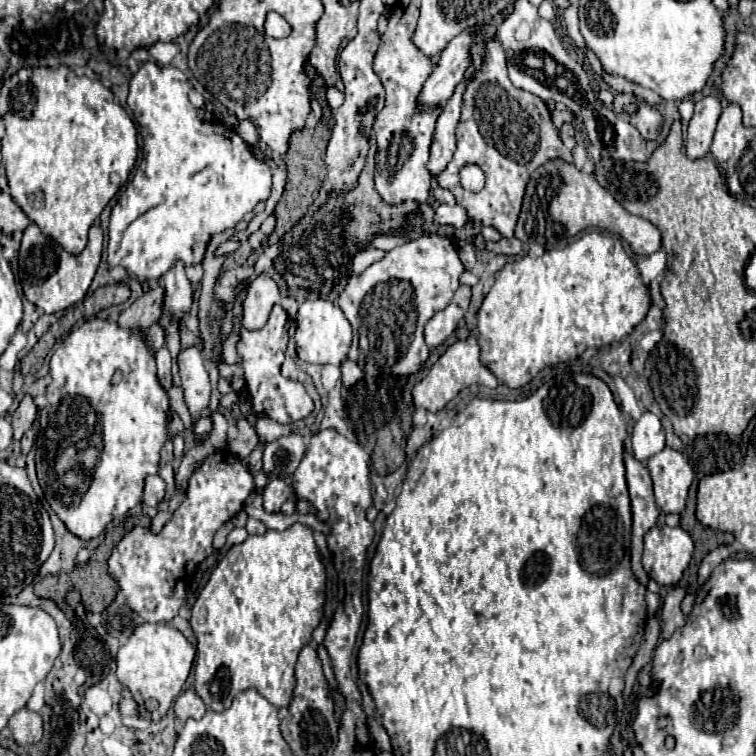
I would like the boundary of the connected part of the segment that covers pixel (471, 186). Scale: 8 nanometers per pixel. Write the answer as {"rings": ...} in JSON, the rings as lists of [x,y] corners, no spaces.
{"rings":[[[464,166],[462,172],[460,172],[460,178],[462,178],[462,186],[470,192],[478,192],[482,190],[484,186],[484,172],[478,168],[478,166]]]}

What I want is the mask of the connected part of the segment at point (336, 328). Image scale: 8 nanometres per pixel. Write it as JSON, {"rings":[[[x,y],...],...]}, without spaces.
{"rings":[[[306,300],[296,316],[296,350],[298,358],[310,364],[342,364],[352,342],[350,322],[342,314],[340,306],[328,300]]]}

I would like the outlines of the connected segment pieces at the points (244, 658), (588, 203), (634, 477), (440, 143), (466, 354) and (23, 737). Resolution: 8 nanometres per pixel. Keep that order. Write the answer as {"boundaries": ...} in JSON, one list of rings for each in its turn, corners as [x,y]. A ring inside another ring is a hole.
{"boundaries":[[[[296,522],[292,524],[290,528],[278,532],[278,530],[266,530],[266,534],[262,536],[248,536],[246,542],[238,544],[238,546],[232,546],[226,556],[218,562],[218,566],[214,568],[214,572],[210,574],[210,580],[208,584],[202,588],[200,596],[196,598],[194,606],[192,606],[192,630],[196,634],[196,642],[198,642],[198,664],[196,664],[196,682],[194,682],[194,688],[196,692],[200,694],[200,698],[206,702],[206,706],[210,710],[216,710],[216,712],[222,712],[226,710],[230,704],[232,704],[232,698],[246,690],[246,688],[256,688],[268,702],[272,702],[276,708],[282,708],[282,706],[288,706],[290,700],[292,700],[292,690],[294,690],[294,666],[296,666],[296,658],[298,658],[298,652],[302,650],[302,646],[306,646],[310,640],[312,640],[312,632],[316,630],[316,626],[320,624],[322,620],[322,610],[324,610],[324,600],[326,600],[326,568],[318,556],[318,548],[316,548],[316,542],[314,542],[314,530],[302,522]]],[[[562,160],[542,164],[526,186],[522,212],[516,226],[516,238],[522,242],[538,242],[550,250],[556,248],[558,240],[572,238],[590,226],[622,236],[636,254],[650,256],[660,248],[658,228],[652,222],[626,212],[624,206],[618,204],[614,196],[598,184],[594,174],[586,174],[574,164]]],[[[632,454],[624,458],[626,464],[626,480],[630,490],[630,502],[632,502],[632,572],[644,586],[648,584],[648,574],[642,568],[642,548],[644,548],[644,536],[650,528],[656,526],[656,520],[660,516],[656,504],[654,504],[654,490],[650,482],[650,474],[642,462],[638,462]]],[[[466,82],[458,84],[454,96],[446,102],[444,112],[440,114],[440,118],[436,122],[436,134],[434,134],[434,142],[432,142],[432,148],[430,148],[430,160],[426,164],[432,178],[436,178],[446,168],[446,164],[450,162],[450,158],[454,154],[454,148],[456,148],[454,128],[456,128],[458,118],[460,118],[464,88],[466,88]]],[[[473,334],[465,340],[458,340],[454,344],[448,346],[448,350],[438,358],[438,362],[430,368],[430,372],[426,374],[426,378],[422,378],[414,390],[414,406],[416,408],[426,408],[430,412],[438,412],[442,410],[462,388],[470,386],[470,384],[482,384],[488,388],[496,388],[498,380],[496,376],[480,362],[480,346]]],[[[22,708],[10,718],[8,728],[18,744],[30,746],[42,738],[42,716],[38,712]]]]}

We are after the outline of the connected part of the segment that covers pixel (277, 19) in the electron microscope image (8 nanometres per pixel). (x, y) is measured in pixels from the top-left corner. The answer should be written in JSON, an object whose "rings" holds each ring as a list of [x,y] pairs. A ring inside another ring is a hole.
{"rings":[[[269,12],[266,16],[264,32],[272,38],[278,38],[278,36],[284,36],[290,32],[290,25],[276,12]]]}

